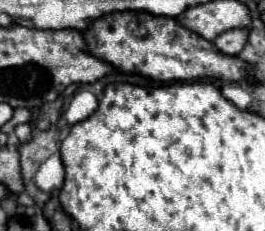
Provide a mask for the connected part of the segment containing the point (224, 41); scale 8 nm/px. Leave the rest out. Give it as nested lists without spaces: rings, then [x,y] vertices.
[[[233,29],[233,31],[225,31],[221,35],[215,37],[215,47],[225,53],[225,55],[237,55],[245,43],[247,43],[247,31],[245,29]]]

